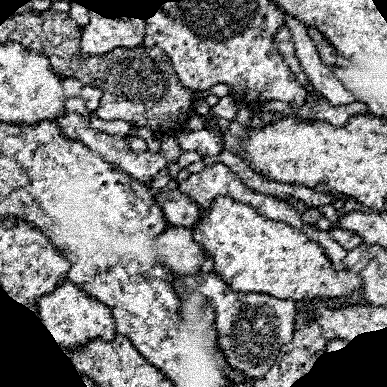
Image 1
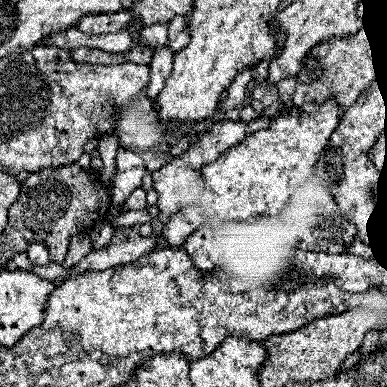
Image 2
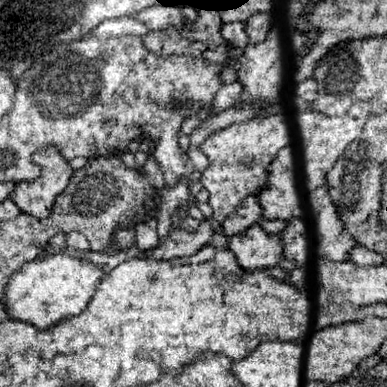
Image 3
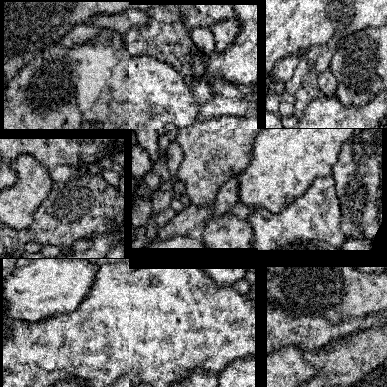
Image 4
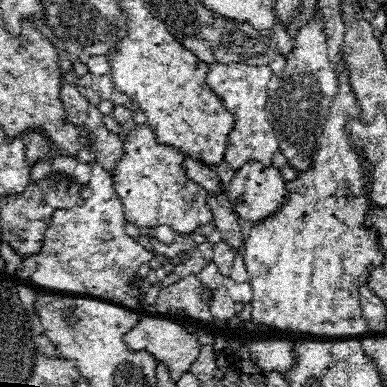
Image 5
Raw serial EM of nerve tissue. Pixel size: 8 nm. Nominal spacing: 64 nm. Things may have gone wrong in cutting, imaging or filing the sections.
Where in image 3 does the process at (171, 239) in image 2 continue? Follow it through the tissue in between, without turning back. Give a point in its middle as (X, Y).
(248, 214)

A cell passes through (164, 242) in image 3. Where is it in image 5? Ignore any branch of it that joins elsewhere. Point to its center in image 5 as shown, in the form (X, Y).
(225, 219)

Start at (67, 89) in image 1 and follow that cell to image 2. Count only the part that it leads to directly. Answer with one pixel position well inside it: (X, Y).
(21, 261)

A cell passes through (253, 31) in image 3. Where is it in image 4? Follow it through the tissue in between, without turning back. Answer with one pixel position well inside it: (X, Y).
(225, 33)

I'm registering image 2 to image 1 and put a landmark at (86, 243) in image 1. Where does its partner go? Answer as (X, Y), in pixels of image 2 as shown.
(163, 328)

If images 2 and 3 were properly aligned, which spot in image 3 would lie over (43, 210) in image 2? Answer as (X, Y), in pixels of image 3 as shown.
(87, 201)

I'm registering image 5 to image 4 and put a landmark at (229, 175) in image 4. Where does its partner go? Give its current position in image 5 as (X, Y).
(192, 179)

